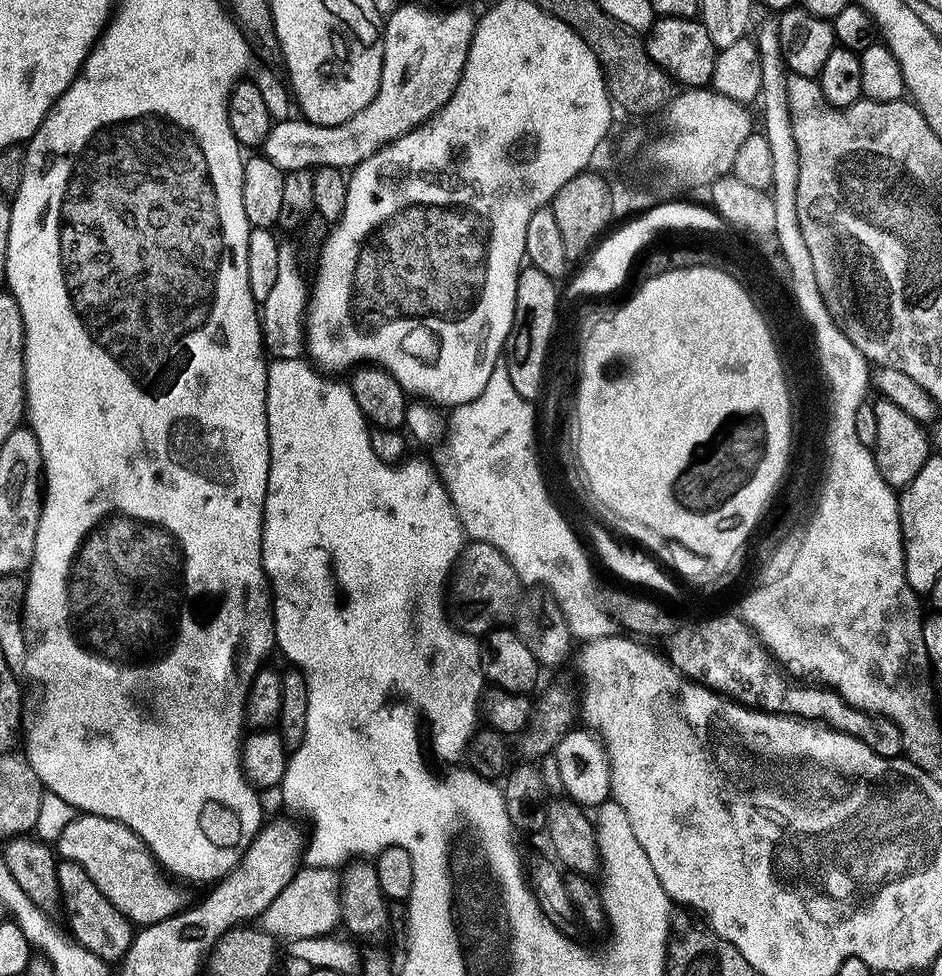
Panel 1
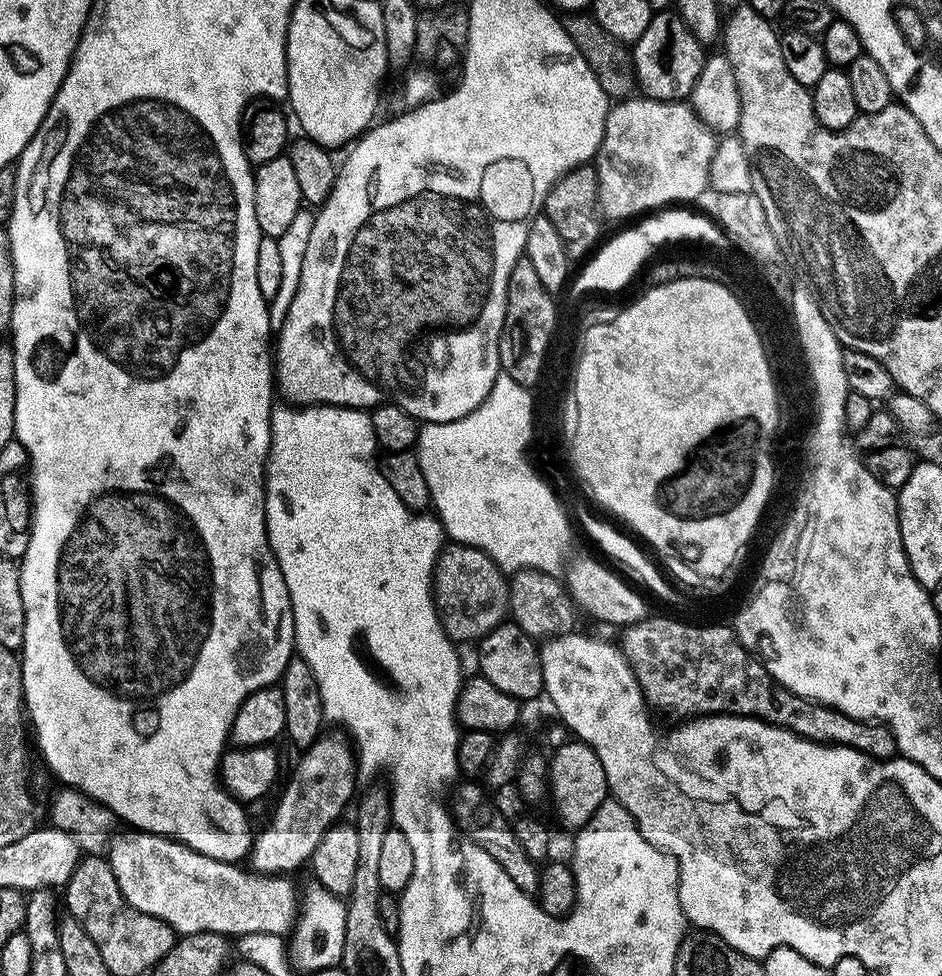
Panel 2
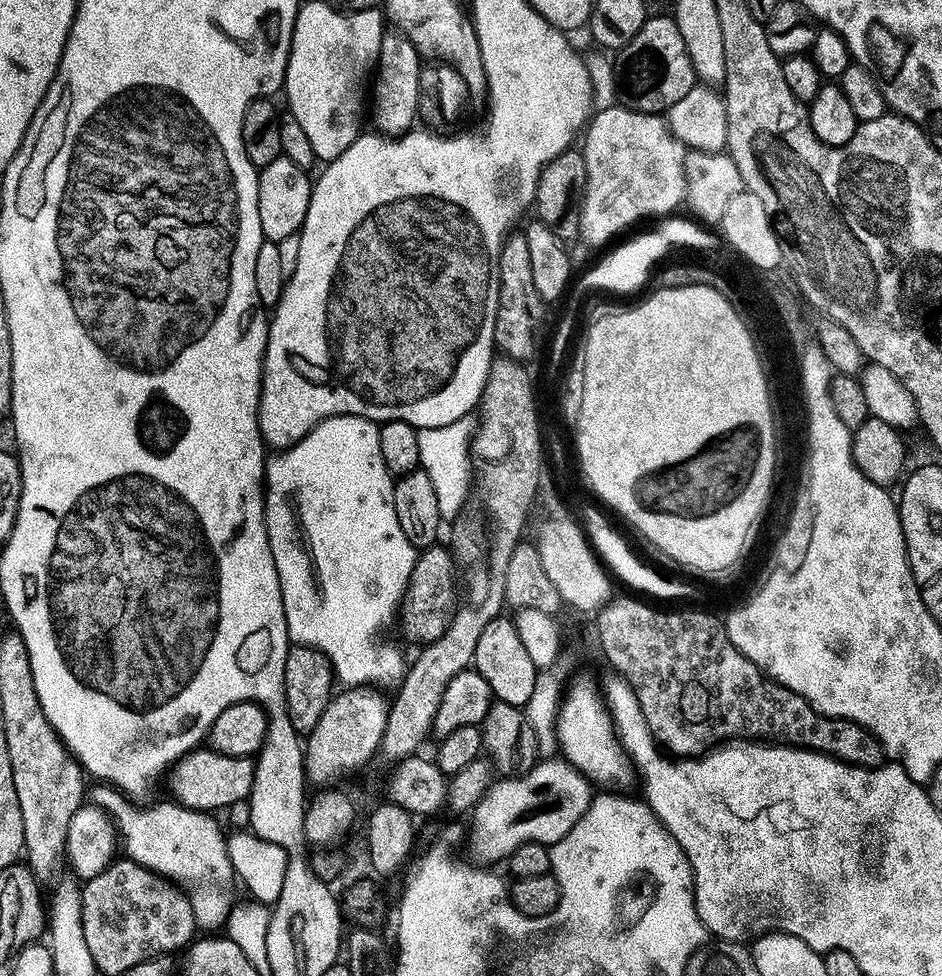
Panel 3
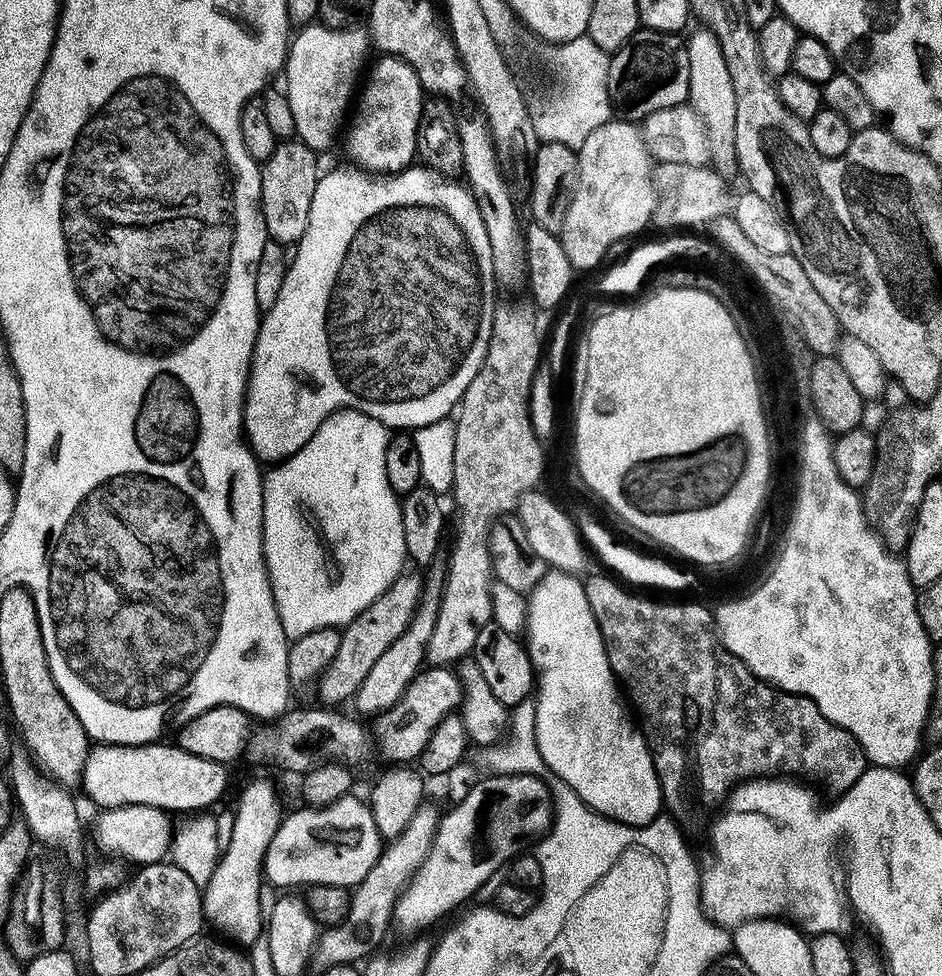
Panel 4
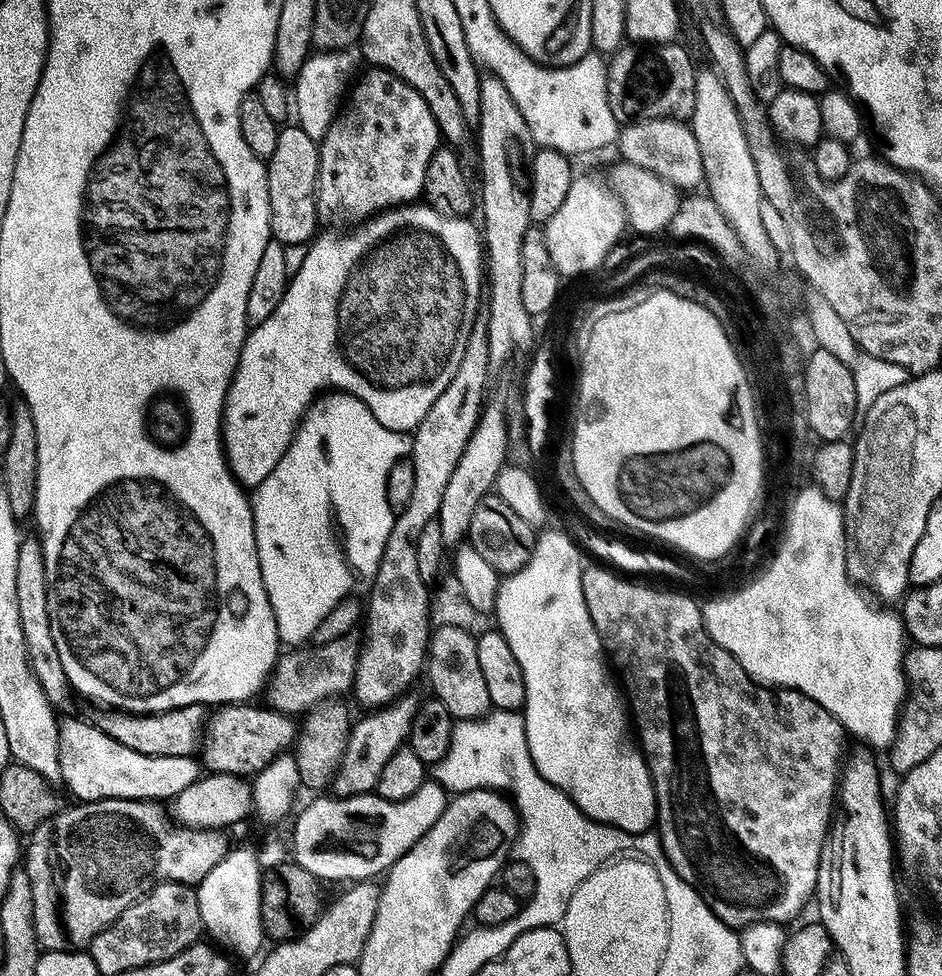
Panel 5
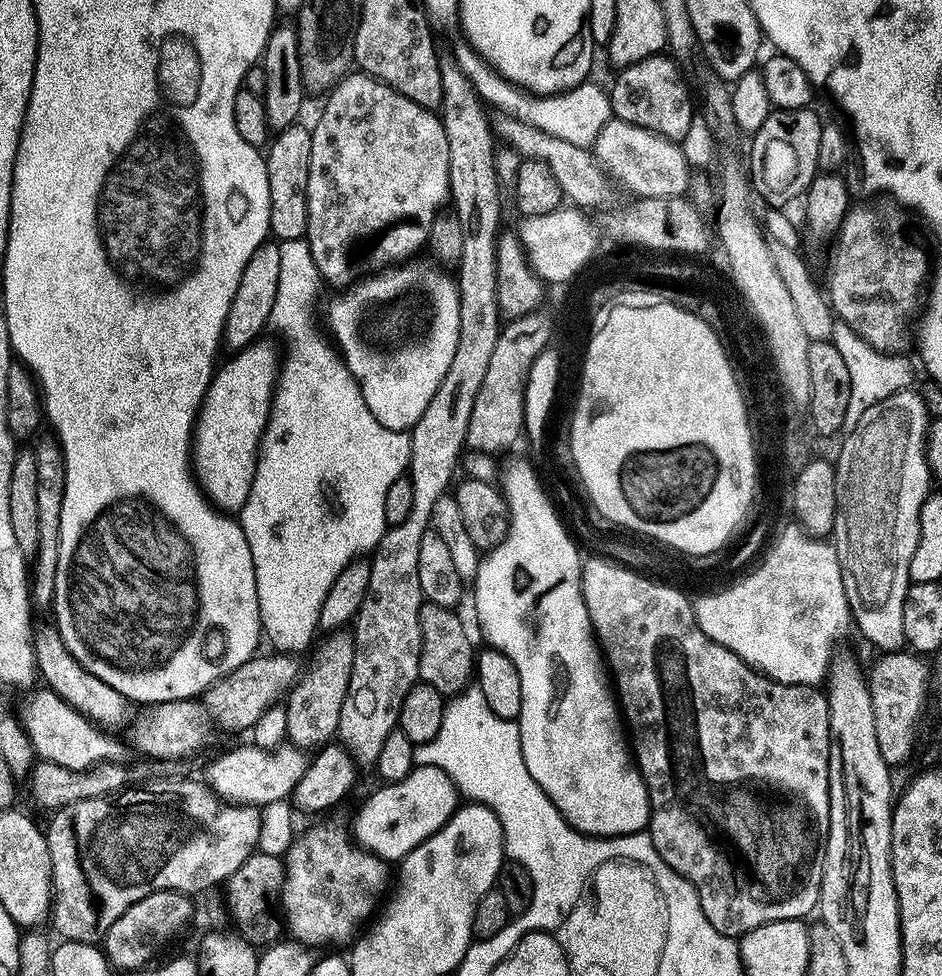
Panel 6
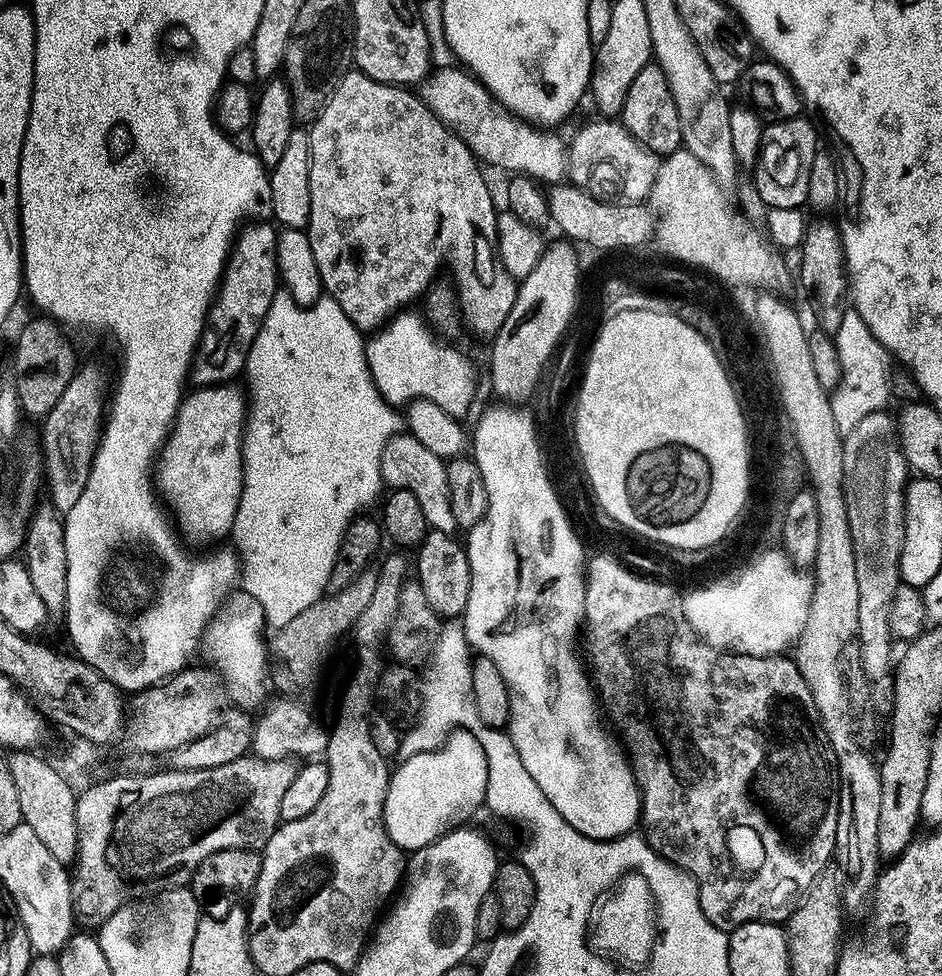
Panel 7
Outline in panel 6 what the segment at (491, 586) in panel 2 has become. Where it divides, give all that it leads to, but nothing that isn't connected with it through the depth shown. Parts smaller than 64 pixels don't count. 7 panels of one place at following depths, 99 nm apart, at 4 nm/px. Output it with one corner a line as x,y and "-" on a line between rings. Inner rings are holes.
257,654
242,662
233,672
227,672
202,694
204,711
211,723
224,732
247,733
272,705
279,705
285,693
302,675
302,664
288,654
263,656
-
281,695
281,696
280,696
-
280,696
280,698
279,698
-
220,727
220,728
219,728

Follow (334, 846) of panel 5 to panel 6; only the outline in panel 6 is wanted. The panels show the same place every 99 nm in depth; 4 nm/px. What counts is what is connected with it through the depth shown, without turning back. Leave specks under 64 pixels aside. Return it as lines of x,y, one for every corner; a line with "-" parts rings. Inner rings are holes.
413,767
406,778
396,784
385,783
360,809
356,812
356,821
350,827
355,843
366,852
372,852
385,862
399,862
410,854
410,850
422,843
426,838
433,836
441,826
456,812
460,804
460,795
452,779
440,767

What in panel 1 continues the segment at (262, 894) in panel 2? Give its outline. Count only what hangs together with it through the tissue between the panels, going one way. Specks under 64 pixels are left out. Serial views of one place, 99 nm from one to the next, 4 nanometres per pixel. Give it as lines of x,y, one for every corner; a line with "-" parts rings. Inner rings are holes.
92,813
75,815
59,835
56,841
56,852
61,859
74,861
75,864
82,866
86,874
90,875
91,881
98,886
98,890
101,890
107,900
133,925
144,927
154,922
164,921
181,911
183,907
181,892
164,880
166,878
158,871
155,855
149,851
148,846
141,841
136,832
116,819
-
308,865
298,868
285,890
259,917
259,927
286,942
329,935
341,923
339,885
340,877
335,869

